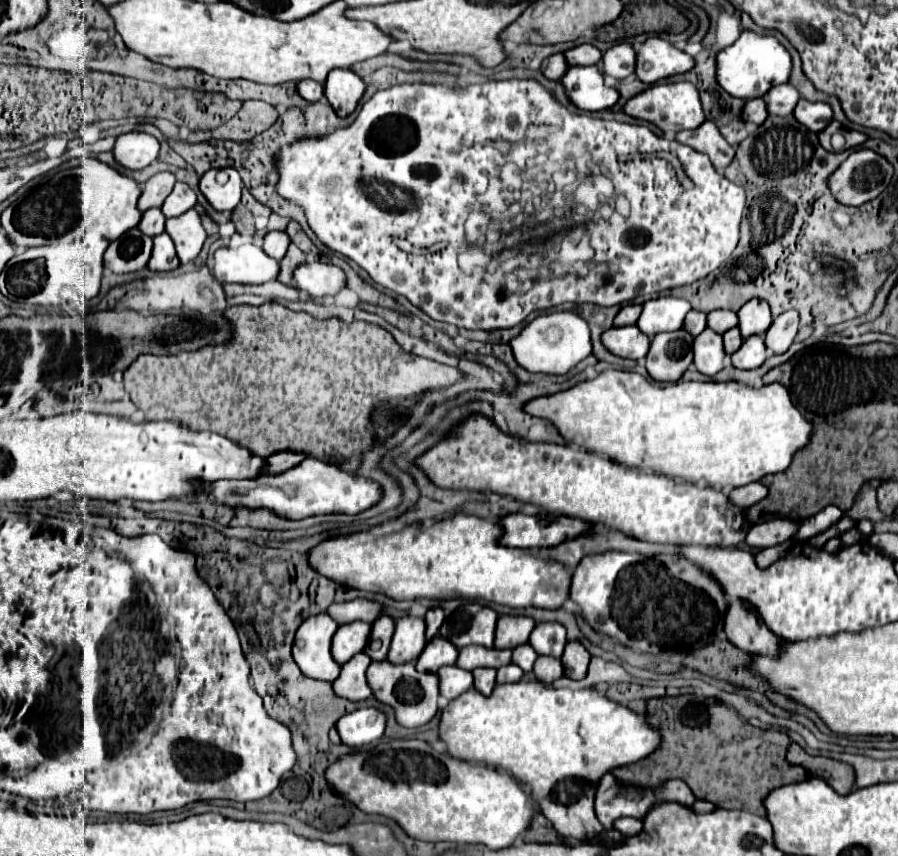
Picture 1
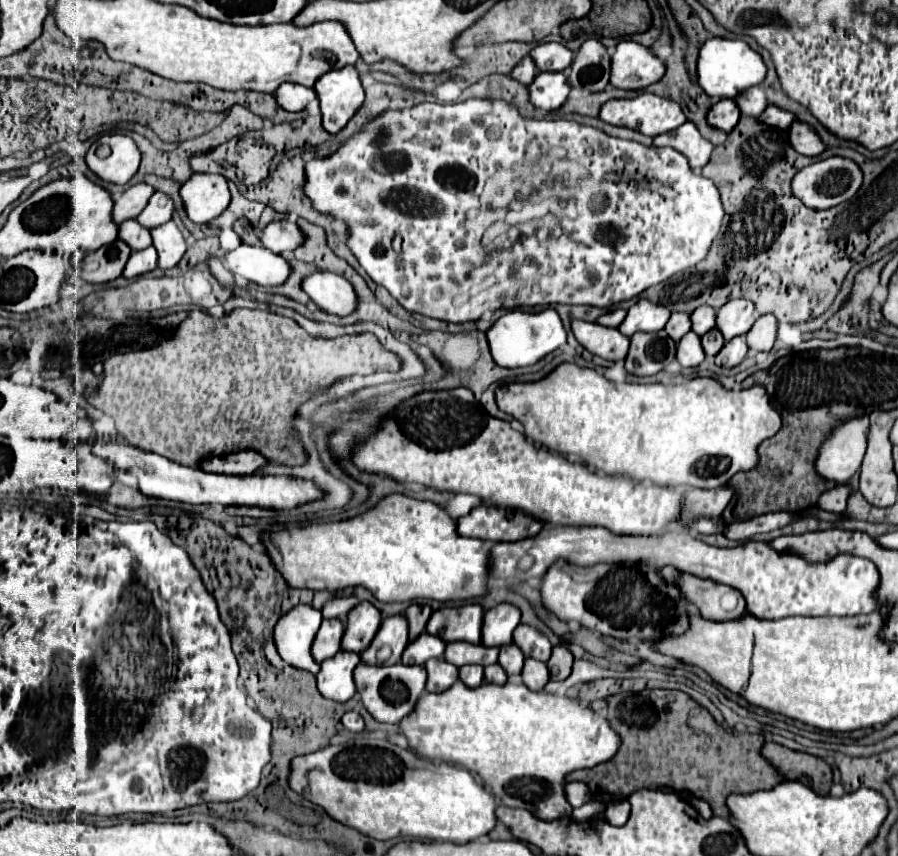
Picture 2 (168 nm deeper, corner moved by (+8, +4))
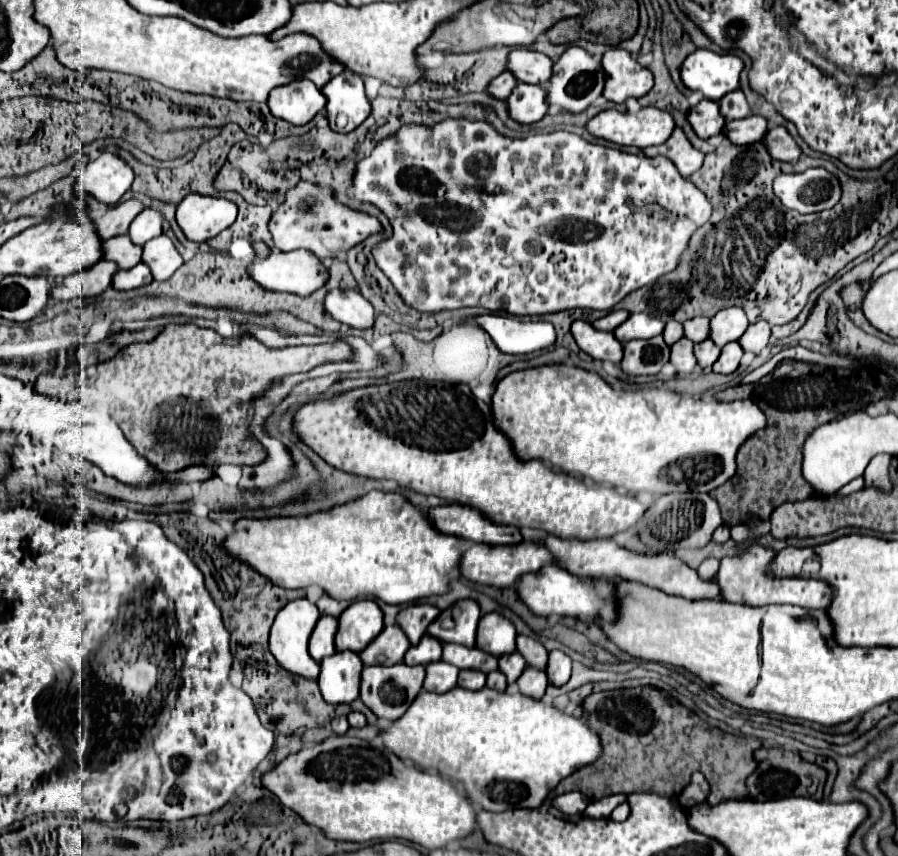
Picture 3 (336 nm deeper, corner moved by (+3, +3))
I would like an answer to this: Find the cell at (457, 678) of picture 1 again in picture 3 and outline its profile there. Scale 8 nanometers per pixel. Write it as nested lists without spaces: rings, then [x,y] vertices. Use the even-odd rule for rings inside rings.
[[[430,662],[426,666],[426,678],[424,678],[424,688],[428,692],[436,692],[436,694],[444,694],[448,690],[452,690],[456,686],[458,680],[458,672],[456,666],[448,664],[448,662]]]

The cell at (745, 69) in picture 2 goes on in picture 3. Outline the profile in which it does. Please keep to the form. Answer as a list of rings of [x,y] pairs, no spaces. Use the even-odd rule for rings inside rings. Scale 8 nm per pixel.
[[[696,50],[684,60],[680,78],[688,90],[702,92],[708,100],[720,100],[724,94],[738,90],[742,68],[742,60],[732,54]]]

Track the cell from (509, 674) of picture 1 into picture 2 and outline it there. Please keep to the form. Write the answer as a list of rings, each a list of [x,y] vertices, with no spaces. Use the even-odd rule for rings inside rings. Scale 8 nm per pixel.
[[[499,663],[487,665],[487,667],[485,667],[485,681],[487,681],[487,683],[503,685],[503,683],[507,683],[507,673],[505,673],[505,669],[503,669]]]

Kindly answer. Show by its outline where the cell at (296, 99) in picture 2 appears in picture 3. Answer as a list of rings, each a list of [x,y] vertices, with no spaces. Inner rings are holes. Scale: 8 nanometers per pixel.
[[[310,80],[278,86],[268,96],[270,112],[294,126],[308,124],[326,106],[326,96]]]

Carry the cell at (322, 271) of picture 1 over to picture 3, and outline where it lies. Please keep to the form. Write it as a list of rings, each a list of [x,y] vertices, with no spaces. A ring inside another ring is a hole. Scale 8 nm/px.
[[[332,290],[326,296],[330,316],[350,328],[372,328],[376,314],[372,304],[358,290]]]

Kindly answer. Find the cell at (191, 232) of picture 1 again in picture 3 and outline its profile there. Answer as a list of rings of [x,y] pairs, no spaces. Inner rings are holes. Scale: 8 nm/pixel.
[[[164,234],[158,238],[152,238],[150,242],[144,244],[144,254],[142,262],[150,268],[150,274],[154,280],[168,280],[180,266],[182,266],[182,256],[174,248],[172,240]]]

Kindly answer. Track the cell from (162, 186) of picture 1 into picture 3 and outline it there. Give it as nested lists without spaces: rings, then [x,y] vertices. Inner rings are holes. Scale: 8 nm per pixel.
[[[128,200],[128,202],[120,202],[108,208],[108,212],[102,218],[96,218],[96,230],[100,232],[100,238],[108,240],[114,236],[122,236],[128,234],[128,226],[130,222],[142,212],[142,204],[138,200]]]

